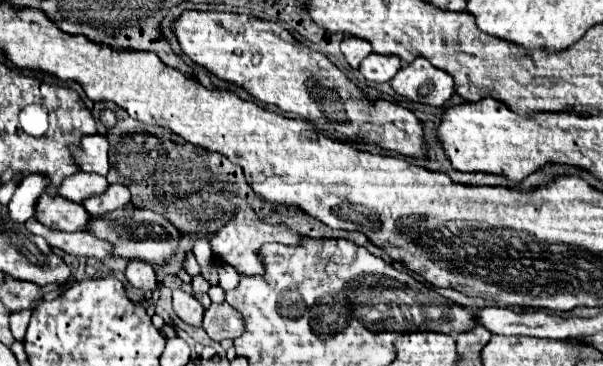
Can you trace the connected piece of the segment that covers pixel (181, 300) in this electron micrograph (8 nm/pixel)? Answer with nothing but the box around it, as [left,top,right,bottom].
[172,288,204,326]

